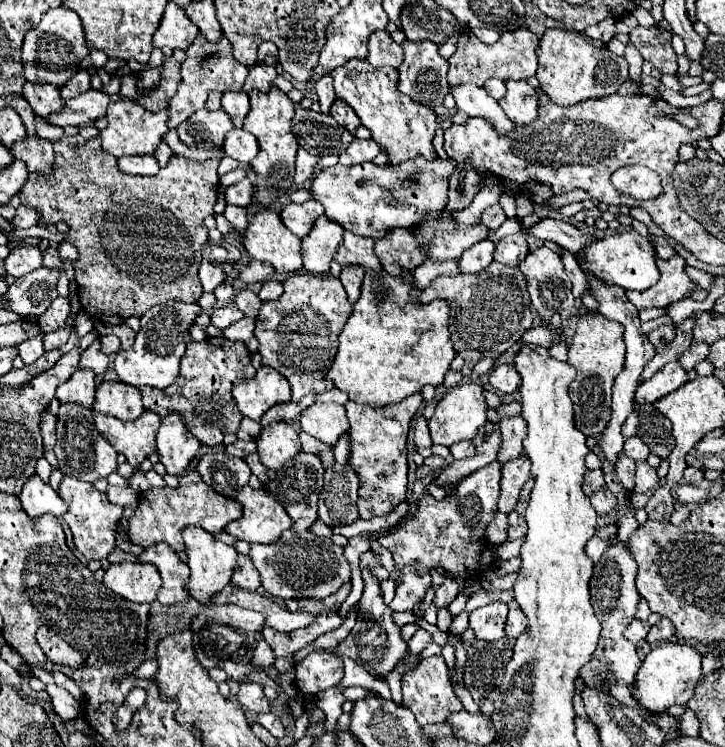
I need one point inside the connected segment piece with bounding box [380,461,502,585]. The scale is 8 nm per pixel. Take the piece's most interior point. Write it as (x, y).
(450, 533)

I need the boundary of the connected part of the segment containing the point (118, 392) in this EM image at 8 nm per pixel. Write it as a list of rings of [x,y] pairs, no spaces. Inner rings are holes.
[[[104,381],[96,389],[94,411],[112,415],[122,421],[134,421],[144,413],[144,407],[142,407],[140,391],[136,387],[130,387],[120,381],[116,383]]]

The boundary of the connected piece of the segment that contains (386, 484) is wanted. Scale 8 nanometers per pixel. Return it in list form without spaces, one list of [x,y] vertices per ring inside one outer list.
[[[410,395],[406,401],[372,409],[368,405],[358,405],[354,401],[346,403],[348,419],[350,419],[350,453],[348,465],[358,473],[362,487],[358,489],[358,515],[360,519],[384,517],[394,511],[396,505],[406,501],[406,485],[408,485],[408,465],[406,465],[406,439],[414,413],[422,405],[422,395]]]

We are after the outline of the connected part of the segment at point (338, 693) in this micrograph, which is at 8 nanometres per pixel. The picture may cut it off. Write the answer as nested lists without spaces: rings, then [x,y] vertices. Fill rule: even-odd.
[[[328,689],[328,691],[322,691],[318,697],[316,697],[316,705],[326,713],[326,727],[330,731],[336,729],[336,721],[338,717],[342,715],[342,703],[346,701],[342,689]]]

